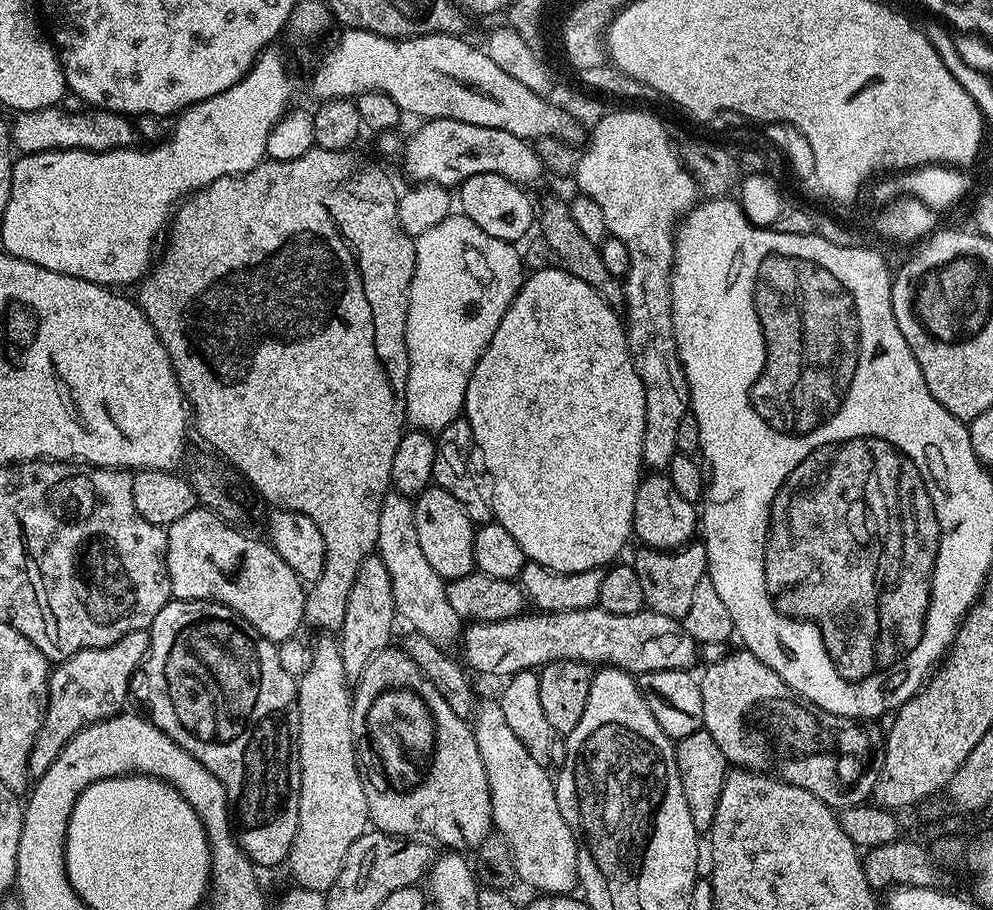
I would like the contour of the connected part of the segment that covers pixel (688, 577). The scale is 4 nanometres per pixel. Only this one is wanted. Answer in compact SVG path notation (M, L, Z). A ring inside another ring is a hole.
M689 542L683 548L665 550L647 546L630 560L632 569L638 574L638 582L642 586L642 594L647 611L666 614L666 618L683 621L690 611L698 582L708 575L708 555L703 542Z

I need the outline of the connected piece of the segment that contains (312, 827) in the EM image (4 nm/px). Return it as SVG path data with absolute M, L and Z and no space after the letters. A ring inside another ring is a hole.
M320 634L316 645L311 645L303 676L296 685L296 709L300 721L296 727L298 762L300 763L300 801L298 802L298 830L294 834L292 849L286 868L292 871L297 885L327 893L338 878L346 862L350 846L364 832L369 831L368 803L364 780L360 776L360 761L356 759L356 741L352 738L352 693L350 678L342 666L340 642L335 635Z

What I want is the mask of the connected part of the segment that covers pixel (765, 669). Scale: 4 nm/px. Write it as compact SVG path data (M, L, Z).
M746 650L739 651L714 661L705 670L704 676L699 677L703 731L708 732L714 742L718 742L718 750L722 750L729 765L763 772L766 776L785 780L787 784L802 786L802 790L810 790L810 794L822 798L822 802L826 802L834 810L865 803L874 783L871 775L860 776L864 772L864 763L872 752L872 740L864 729L867 727L846 716L835 716L801 700L786 686L786 682L782 682L782 678L778 678L778 674L774 674L774 670L770 670L770 666L766 666L766 662L758 662L758 658L754 658L754 654Z

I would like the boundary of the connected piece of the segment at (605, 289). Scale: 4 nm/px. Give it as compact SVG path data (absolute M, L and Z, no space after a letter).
M556 196L545 198L544 205L539 205L538 208L538 232L557 254L559 267L565 272L574 274L574 278L582 278L582 282L591 286L612 308L623 309L624 286L621 277L610 274L610 270L606 270L599 247L592 244L590 238L586 238L586 234L582 234L578 222L574 222L572 209L567 199L559 200Z

